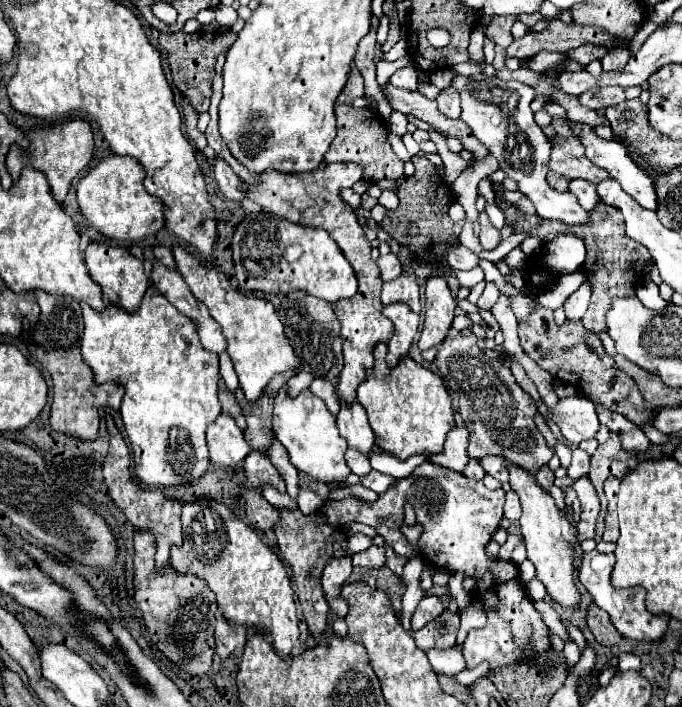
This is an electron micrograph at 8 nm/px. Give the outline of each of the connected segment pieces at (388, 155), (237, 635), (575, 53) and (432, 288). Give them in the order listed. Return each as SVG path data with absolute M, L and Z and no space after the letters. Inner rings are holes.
M338 104L336 106L336 120L338 120L338 134L330 144L330 150L324 156L324 162L356 162L364 168L364 180L376 182L382 178L398 180L404 176L404 162L394 154L388 142L388 128L384 118L374 108L354 108L352 104Z
M216 614L216 654L220 660L226 660L228 656L236 654L246 644L248 630L246 628L228 628L224 620L220 620L220 614Z
M584 44L582 48L572 48L566 52L566 56L574 62L578 62L580 66L586 66L592 60L600 60L608 50L602 46L594 46L594 44Z
M428 278L424 328L422 328L420 340L418 340L420 350L438 346L446 338L446 332L454 320L454 310L456 310L456 300L454 300L450 288L446 286L446 280Z

